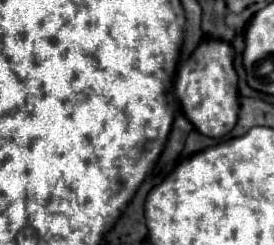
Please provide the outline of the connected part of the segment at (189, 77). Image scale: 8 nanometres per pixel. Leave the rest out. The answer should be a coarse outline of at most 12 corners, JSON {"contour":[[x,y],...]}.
{"contour":[[205,41],[180,67],[175,95],[207,137],[237,123],[233,49]]}

